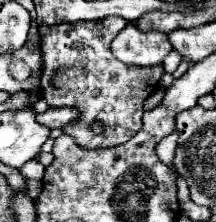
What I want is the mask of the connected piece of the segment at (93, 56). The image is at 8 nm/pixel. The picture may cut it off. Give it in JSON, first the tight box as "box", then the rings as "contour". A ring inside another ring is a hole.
{"box":[39,17,165,149],"contour":[[[105,17],[99,21],[79,21],[55,27],[39,27],[41,51],[43,51],[43,77],[41,95],[53,105],[73,105],[81,109],[81,121],[65,127],[77,145],[85,149],[107,149],[129,141],[141,129],[143,101],[159,87],[159,79],[165,73],[163,65],[137,67],[125,65],[111,53],[111,41],[127,25],[121,17]],[[93,121],[103,121],[105,133],[89,133]]]}

